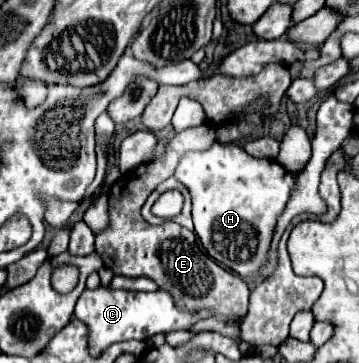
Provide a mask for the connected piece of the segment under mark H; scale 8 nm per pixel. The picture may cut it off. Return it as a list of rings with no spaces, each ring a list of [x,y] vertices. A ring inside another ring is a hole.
[[[212,144],[208,150],[202,152],[188,152],[178,164],[174,174],[192,194],[192,216],[196,234],[206,248],[206,252],[224,268],[232,270],[234,274],[246,278],[258,274],[258,268],[266,264],[272,232],[276,218],[280,216],[282,208],[286,208],[286,200],[296,180],[296,172],[288,172],[282,164],[268,158],[254,158],[246,154],[238,144]]]

